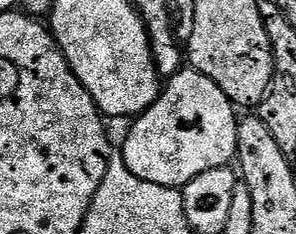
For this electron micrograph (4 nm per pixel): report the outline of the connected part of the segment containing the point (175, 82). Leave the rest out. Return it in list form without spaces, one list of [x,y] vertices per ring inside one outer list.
[[[180,69],[170,76],[157,101],[131,125],[121,148],[123,160],[129,173],[141,177],[141,181],[153,181],[153,185],[182,189],[193,177],[226,167],[236,158],[237,108],[205,73],[194,69]]]

